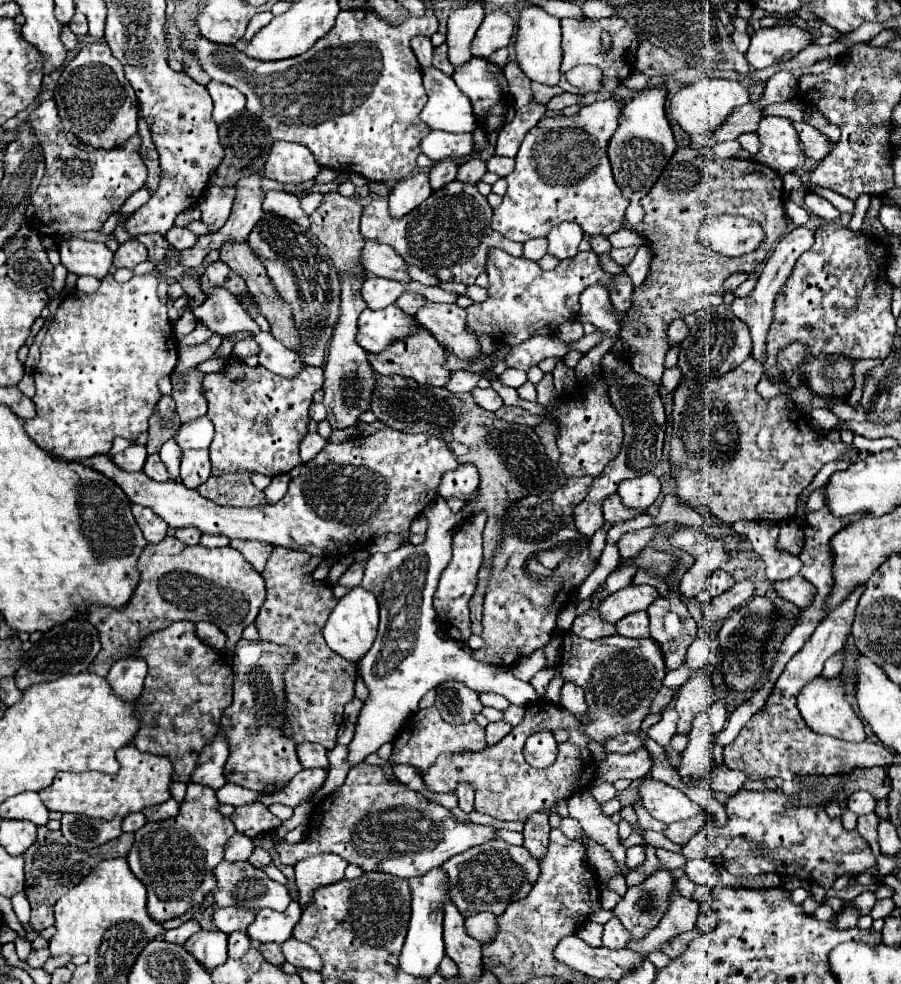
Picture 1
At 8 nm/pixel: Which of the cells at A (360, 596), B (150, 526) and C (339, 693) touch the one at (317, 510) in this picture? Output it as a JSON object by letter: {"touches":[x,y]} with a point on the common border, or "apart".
{"A":"apart","B":{"touches":[152,512]},"C":{"touches":[299,550]}}

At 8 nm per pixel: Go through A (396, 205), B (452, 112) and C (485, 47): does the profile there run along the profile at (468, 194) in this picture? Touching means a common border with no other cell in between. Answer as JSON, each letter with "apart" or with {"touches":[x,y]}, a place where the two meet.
{"A":{"touches":[407,212]},"B":"apart","C":"apart"}

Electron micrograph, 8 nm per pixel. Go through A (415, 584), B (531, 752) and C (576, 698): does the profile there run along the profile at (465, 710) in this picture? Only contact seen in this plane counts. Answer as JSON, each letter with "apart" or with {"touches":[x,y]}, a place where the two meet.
{"A":{"touches":[457,681]},"B":"apart","C":"apart"}

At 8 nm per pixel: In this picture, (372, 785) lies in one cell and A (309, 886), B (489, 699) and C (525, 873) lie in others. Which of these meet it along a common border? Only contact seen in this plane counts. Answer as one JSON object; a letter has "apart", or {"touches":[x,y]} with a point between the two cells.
{"A":{"touches":[322,853]},"B":"apart","C":{"touches":[468,849]}}

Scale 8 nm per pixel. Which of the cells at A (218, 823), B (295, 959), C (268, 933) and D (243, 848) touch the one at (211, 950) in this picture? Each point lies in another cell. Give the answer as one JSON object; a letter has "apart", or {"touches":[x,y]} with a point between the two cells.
{"A":{"touches":[209,930]},"B":"apart","C":"apart","D":"apart"}

